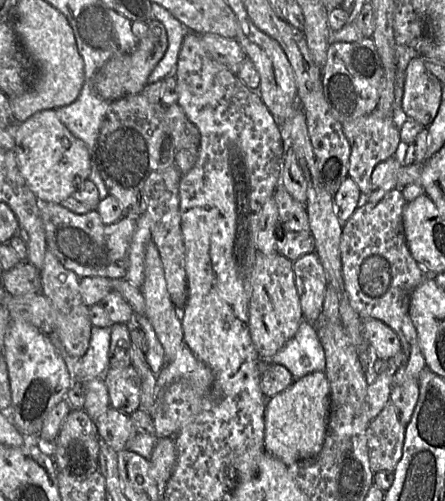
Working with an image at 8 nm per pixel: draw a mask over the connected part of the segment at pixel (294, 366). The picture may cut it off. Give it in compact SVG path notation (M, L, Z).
M301 320L294 336L271 358L261 358L262 362L285 366L294 380L309 373L325 371L324 349L318 339L314 325Z

